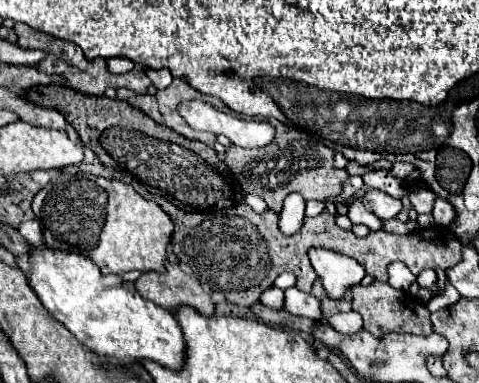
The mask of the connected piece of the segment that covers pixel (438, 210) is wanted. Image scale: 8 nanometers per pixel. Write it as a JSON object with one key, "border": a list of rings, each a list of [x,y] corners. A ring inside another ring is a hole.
{"border":[[[437,197],[435,207],[433,207],[433,217],[435,217],[435,223],[437,225],[449,227],[453,223],[453,219],[455,219],[455,207],[449,201]]]}

